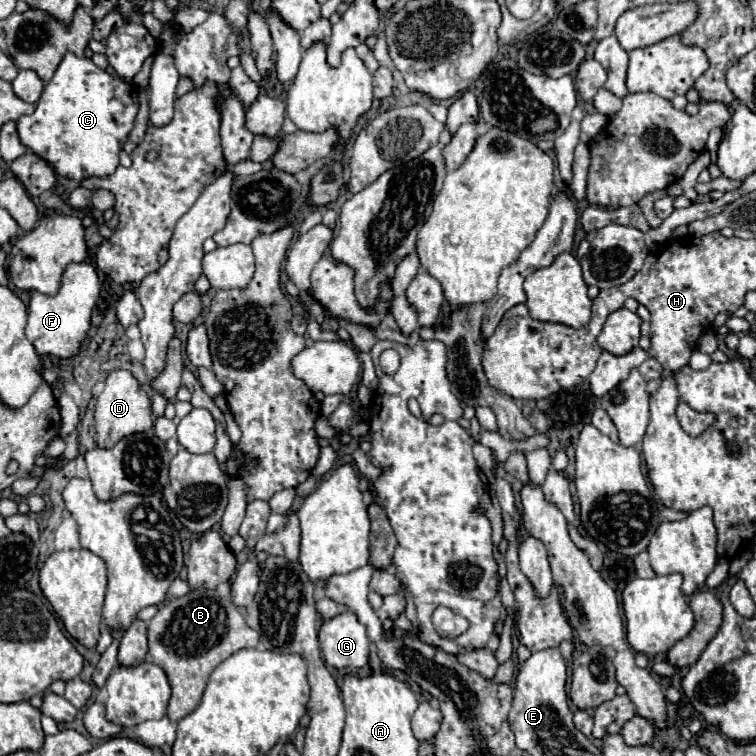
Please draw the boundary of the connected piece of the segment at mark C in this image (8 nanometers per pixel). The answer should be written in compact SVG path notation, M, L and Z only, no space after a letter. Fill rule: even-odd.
M68 52L62 64L58 66L58 70L54 72L52 80L44 86L44 92L36 102L34 114L22 116L18 120L18 136L20 142L26 148L30 148L38 158L48 162L58 176L76 182L82 182L92 176L108 178L118 166L118 154L134 126L138 106L140 106L138 92L132 88L132 84L110 76L106 70L96 66L90 58L84 56L78 58L72 52Z

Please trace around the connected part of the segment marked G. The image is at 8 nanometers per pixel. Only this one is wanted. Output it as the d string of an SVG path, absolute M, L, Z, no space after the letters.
M344 612L320 628L320 648L328 666L364 668L370 656L370 640L366 628L352 612Z

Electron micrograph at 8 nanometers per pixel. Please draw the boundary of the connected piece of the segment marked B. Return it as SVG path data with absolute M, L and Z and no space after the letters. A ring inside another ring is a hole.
M192 590L182 598L170 600L156 612L148 622L148 644L150 662L166 672L172 686L168 718L178 722L198 706L212 670L242 648L256 648L258 632L252 630L242 612L216 590Z

